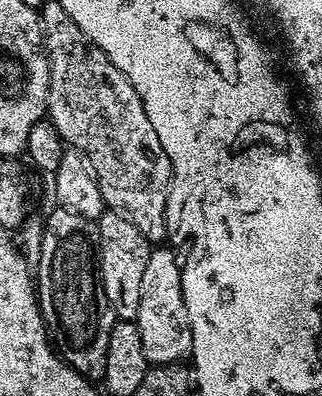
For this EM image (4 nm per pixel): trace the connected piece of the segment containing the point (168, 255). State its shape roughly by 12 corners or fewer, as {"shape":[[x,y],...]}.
{"shape":[[153,248],[136,326],[149,366],[192,356],[181,258]]}

